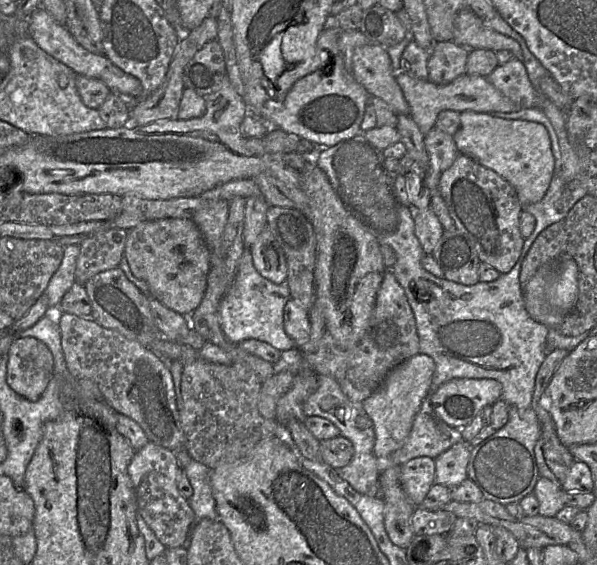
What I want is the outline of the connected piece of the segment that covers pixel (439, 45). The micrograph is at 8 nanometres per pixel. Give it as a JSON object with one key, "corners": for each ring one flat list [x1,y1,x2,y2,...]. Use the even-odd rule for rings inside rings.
{"corners":[[452,41,437,42,429,55,428,80,437,85,446,85,466,73,469,49]]}

